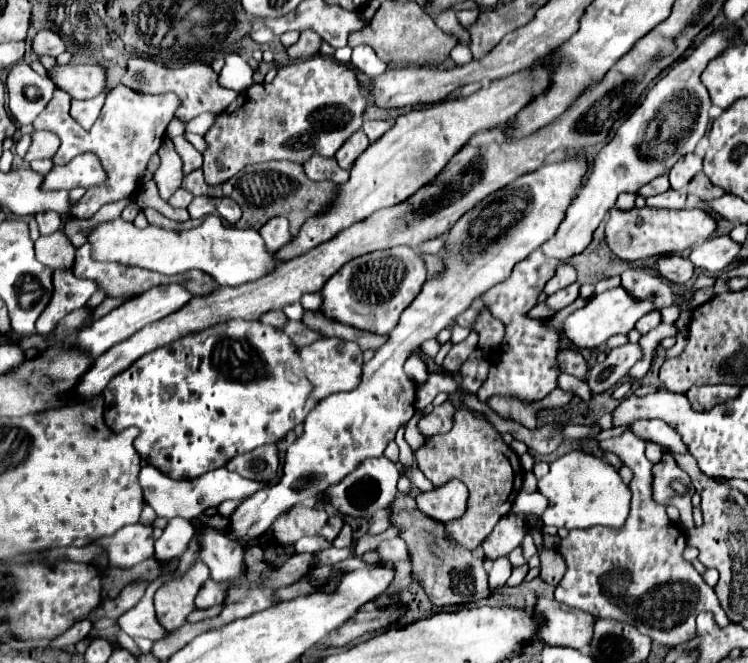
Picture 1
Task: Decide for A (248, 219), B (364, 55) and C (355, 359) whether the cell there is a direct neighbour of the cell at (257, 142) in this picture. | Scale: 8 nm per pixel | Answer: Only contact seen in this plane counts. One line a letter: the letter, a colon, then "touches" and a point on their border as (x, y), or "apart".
A: touches (293, 162)
B: touches (353, 69)
C: apart

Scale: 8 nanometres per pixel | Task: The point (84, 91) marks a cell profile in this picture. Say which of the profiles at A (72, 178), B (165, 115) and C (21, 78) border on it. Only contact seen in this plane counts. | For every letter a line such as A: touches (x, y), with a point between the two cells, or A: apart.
A: apart
B: touches (65, 92)
C: touches (52, 81)

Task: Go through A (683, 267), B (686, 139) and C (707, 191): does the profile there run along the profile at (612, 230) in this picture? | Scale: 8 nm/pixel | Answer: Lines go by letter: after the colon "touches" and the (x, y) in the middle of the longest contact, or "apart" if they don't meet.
A: touches (667, 254)
B: touches (608, 213)
C: touches (694, 208)

